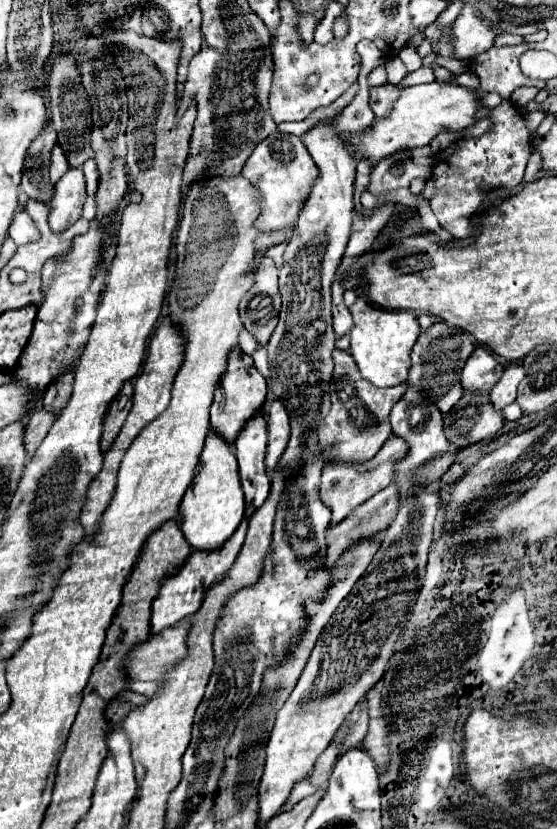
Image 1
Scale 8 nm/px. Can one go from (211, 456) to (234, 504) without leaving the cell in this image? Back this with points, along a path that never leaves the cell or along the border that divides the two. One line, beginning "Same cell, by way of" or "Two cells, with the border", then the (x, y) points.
Same cell, by way of (235, 501)

